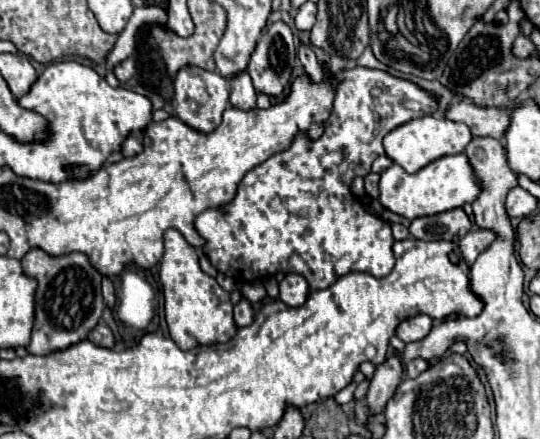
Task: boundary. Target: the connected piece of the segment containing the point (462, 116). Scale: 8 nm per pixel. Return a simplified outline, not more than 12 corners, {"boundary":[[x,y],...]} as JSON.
{"boundary":[[455,96],[447,118],[473,136],[501,138],[509,110],[473,106]]}

